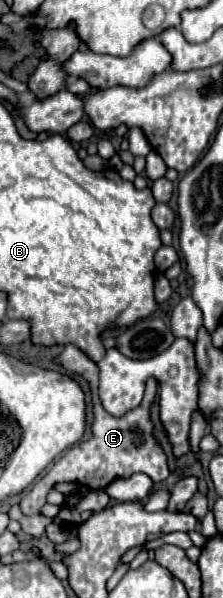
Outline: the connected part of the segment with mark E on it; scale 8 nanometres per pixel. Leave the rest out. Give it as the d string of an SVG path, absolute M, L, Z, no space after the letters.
M65 345L63 351L53 357L53 363L81 375L83 379L89 381L89 389L91 389L91 403L93 403L93 437L89 441L77 443L75 447L71 447L63 457L59 457L53 467L47 471L47 475L43 479L39 479L21 499L21 511L25 515L35 515L39 513L39 509L45 505L45 497L49 493L49 489L55 483L61 481L73 481L79 483L83 487L87 487L89 491L103 491L111 481L115 479L123 479L123 477L131 477L135 473L145 473L153 479L153 483L161 483L169 477L169 461L167 461L167 453L165 449L155 441L153 437L153 421L151 421L151 403L155 399L157 393L157 381L149 379L147 381L147 389L145 389L145 397L141 401L139 407L135 407L133 411L127 411L121 417L113 417L109 415L99 397L97 397L97 383L99 383L99 371L97 365L75 345Z

